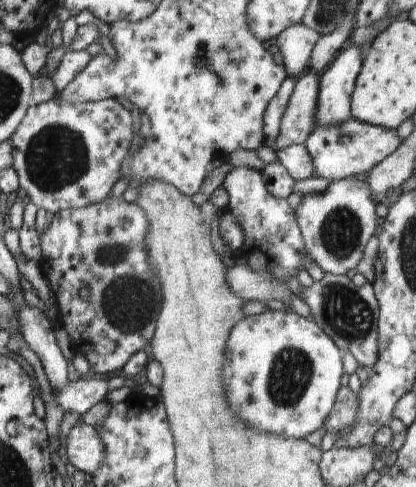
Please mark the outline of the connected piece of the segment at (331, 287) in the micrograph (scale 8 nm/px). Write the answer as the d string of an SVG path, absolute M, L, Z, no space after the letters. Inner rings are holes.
M325 273L323 280L314 282L309 288L301 290L301 301L305 302L311 310L310 318L333 340L341 352L349 350L360 366L368 371L375 366L378 360L378 326L377 320L380 316L379 302L375 297L372 283L366 282L364 286L357 288L352 280L346 276L330 275Z

